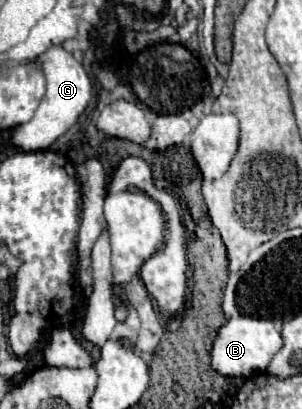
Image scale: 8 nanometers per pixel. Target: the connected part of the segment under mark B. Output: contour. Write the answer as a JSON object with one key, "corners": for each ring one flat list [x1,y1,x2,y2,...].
{"corners":[[250,316,232,318,218,330,218,336,214,340,210,352,212,368,222,376,232,376,232,378,248,378,256,374,264,374,270,360,274,358,274,354,280,350,282,344,284,340,272,320,250,318]]}

